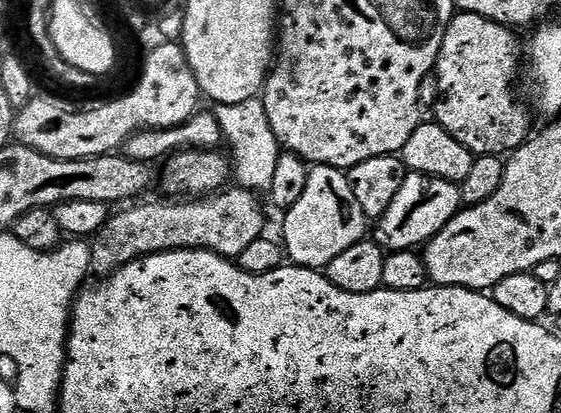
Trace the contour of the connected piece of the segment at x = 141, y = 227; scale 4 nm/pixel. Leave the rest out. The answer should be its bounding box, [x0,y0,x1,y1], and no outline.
[90,186,265,278]

